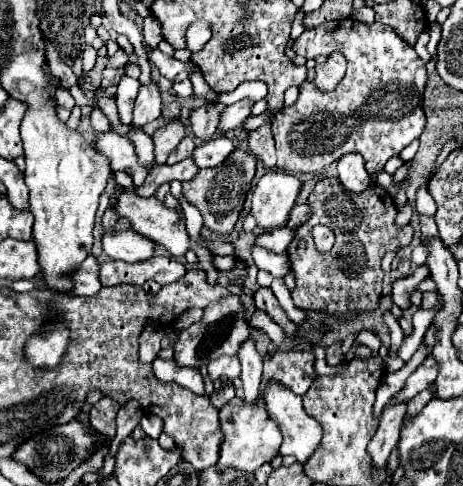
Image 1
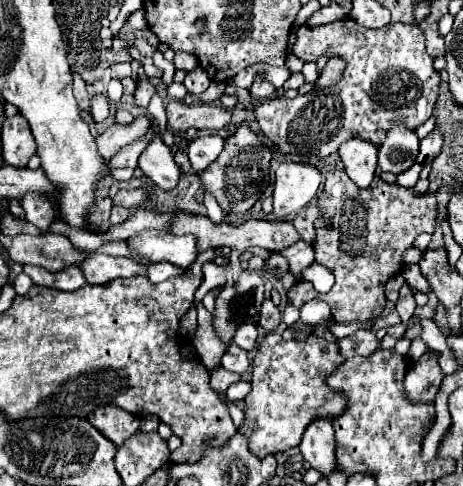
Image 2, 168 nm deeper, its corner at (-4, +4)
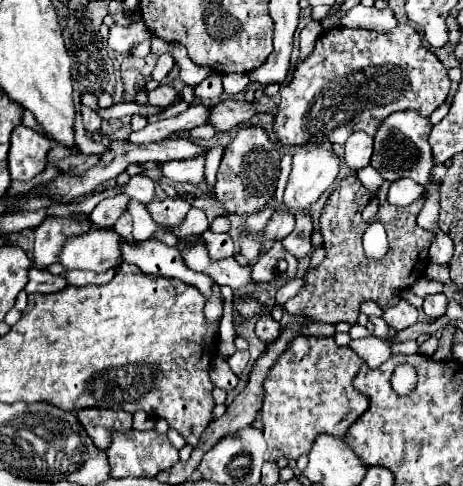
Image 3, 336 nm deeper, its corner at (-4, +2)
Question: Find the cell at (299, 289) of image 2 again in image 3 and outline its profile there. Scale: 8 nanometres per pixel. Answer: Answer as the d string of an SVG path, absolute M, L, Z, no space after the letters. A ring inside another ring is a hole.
M356 176L342 178L338 188L334 188L332 196L328 198L322 214L320 214L320 232L324 236L324 250L326 260L310 274L304 276L304 288L284 304L284 310L296 316L308 316L316 322L346 322L356 324L360 314L360 304L372 300L380 308L386 308L394 298L394 292L400 292L412 286L428 266L428 246L434 238L432 232L420 228L416 224L416 216L422 210L426 198L418 198L410 206L392 206L386 198L388 182L380 186L376 196L380 198L378 222L384 224L390 250L382 260L370 260L362 252L362 234L370 222L360 220L360 208L372 196L366 192L362 182Z

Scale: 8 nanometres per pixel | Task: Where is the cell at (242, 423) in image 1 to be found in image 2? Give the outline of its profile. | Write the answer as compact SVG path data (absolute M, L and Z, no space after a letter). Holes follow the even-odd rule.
M270 332L258 346L252 362L250 394L246 396L246 420L252 420L252 430L242 426L240 432L250 438L250 448L254 454L264 458L266 454L286 452L300 444L304 430L312 420L336 418L344 412L346 402L340 392L332 392L326 384L326 376L336 372L344 362L338 346L334 342L308 336L304 342L286 342L278 332Z

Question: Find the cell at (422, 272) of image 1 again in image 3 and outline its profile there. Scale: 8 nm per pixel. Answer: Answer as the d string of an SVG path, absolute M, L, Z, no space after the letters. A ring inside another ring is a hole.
M398 300L394 306L384 310L382 318L396 330L404 330L416 322L416 308L406 300Z

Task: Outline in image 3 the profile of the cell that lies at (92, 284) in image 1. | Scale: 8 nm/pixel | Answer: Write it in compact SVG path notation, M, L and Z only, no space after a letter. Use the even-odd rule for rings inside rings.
M30 268L28 270L28 284L26 284L26 292L28 294L34 294L34 292L40 292L40 294L50 294L50 292L58 292L62 288L66 288L68 282L66 278L60 274L60 276L54 276L46 270L40 270L40 268Z

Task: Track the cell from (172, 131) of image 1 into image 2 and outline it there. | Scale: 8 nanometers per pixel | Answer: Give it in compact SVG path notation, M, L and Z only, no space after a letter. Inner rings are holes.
M178 100L168 102L166 114L168 114L168 126L180 134L184 134L188 128L220 130L228 126L232 120L232 110L228 108L222 108L216 104L186 106L184 102L178 102Z

